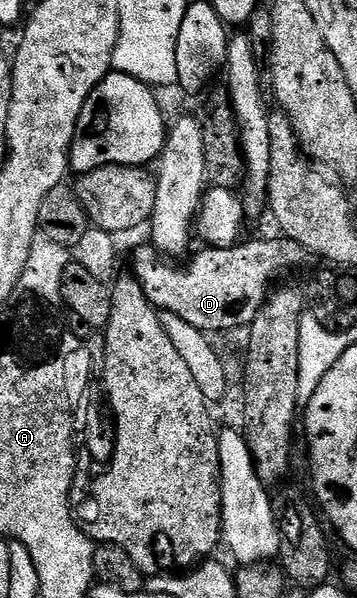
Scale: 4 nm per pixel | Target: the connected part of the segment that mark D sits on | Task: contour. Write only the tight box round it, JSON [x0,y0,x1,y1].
[132,237,306,333]

